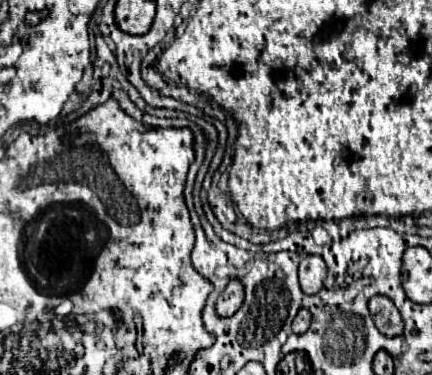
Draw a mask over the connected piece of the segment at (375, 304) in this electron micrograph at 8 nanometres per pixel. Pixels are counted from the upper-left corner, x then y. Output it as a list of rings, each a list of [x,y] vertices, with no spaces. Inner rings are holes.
[[[382,294],[372,296],[368,300],[368,308],[374,318],[376,328],[384,336],[400,336],[404,332],[404,322],[400,318],[400,312],[388,296],[382,296]]]

